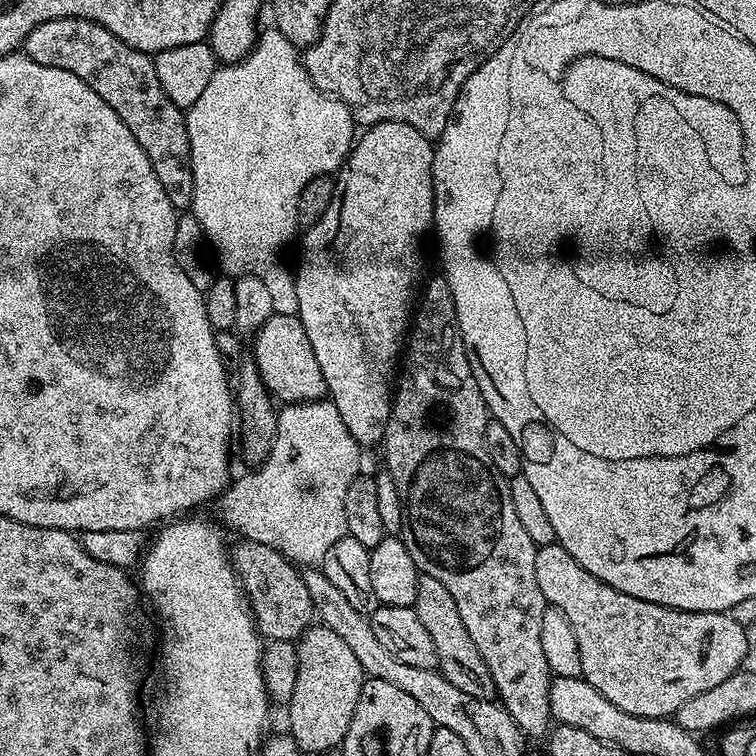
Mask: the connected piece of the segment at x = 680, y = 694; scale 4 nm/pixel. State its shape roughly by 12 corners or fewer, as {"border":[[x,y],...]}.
{"border":[[558,543],[534,578],[580,675],[626,714],[675,717],[744,664],[728,612],[630,598]]}

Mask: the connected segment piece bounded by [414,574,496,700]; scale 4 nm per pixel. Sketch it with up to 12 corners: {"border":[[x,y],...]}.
{"border":[[421,574],[414,605],[436,668],[462,694],[496,687],[454,597]]}

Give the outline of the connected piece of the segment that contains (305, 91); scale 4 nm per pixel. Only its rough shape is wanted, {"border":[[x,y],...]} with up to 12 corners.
{"border":[[274,26],[186,110],[191,215],[298,313],[306,186],[358,125]]}

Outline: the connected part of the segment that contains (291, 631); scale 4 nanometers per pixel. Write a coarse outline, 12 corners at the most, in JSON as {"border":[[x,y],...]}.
{"border":[[250,539],[230,559],[265,641],[299,640],[314,609],[301,569]]}

